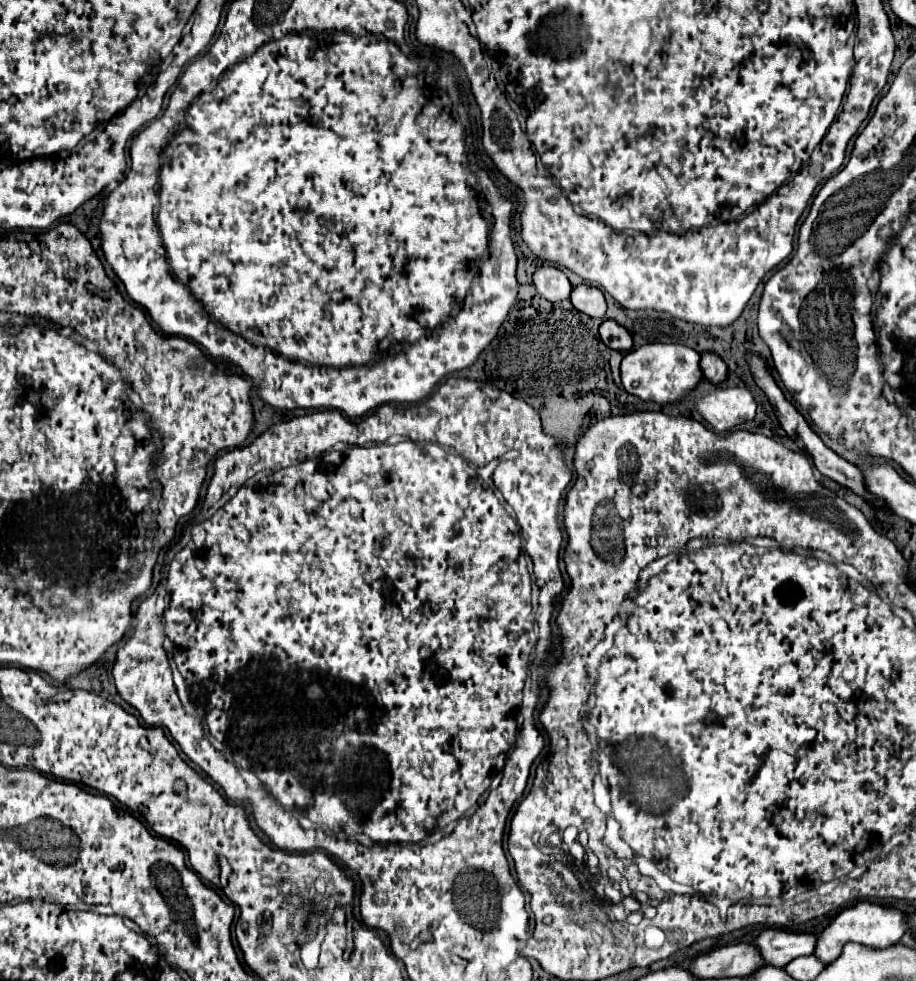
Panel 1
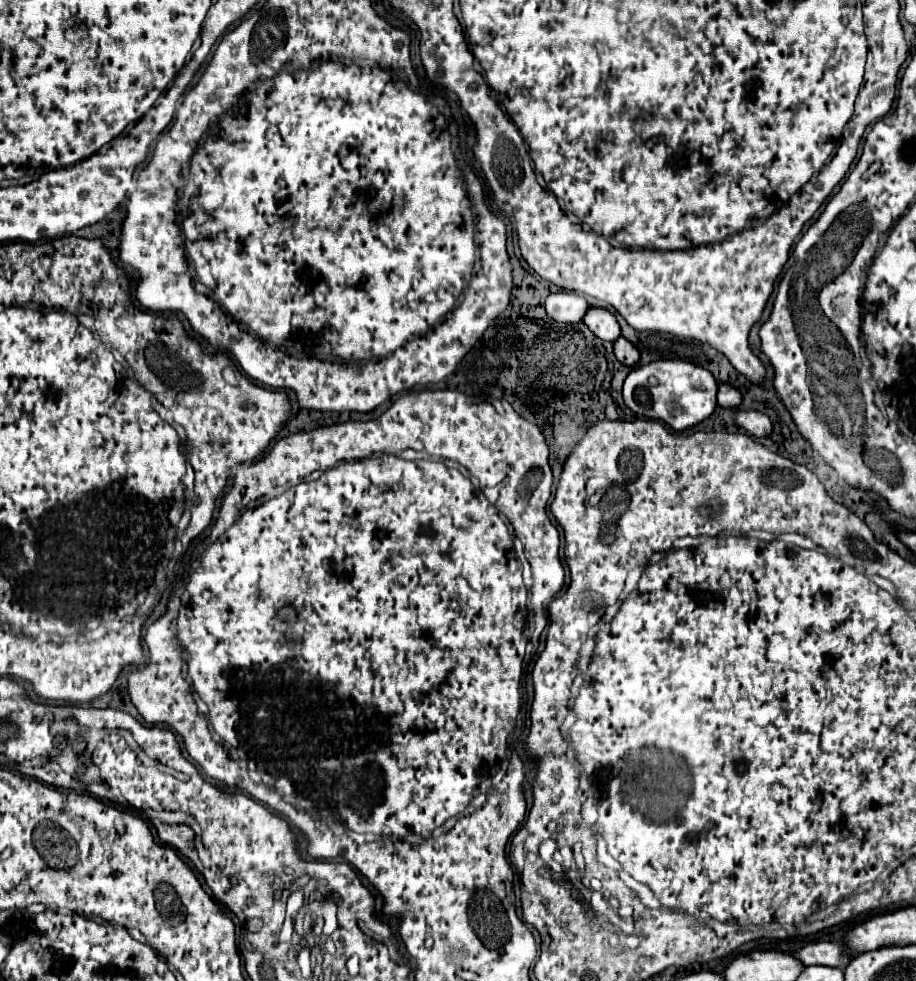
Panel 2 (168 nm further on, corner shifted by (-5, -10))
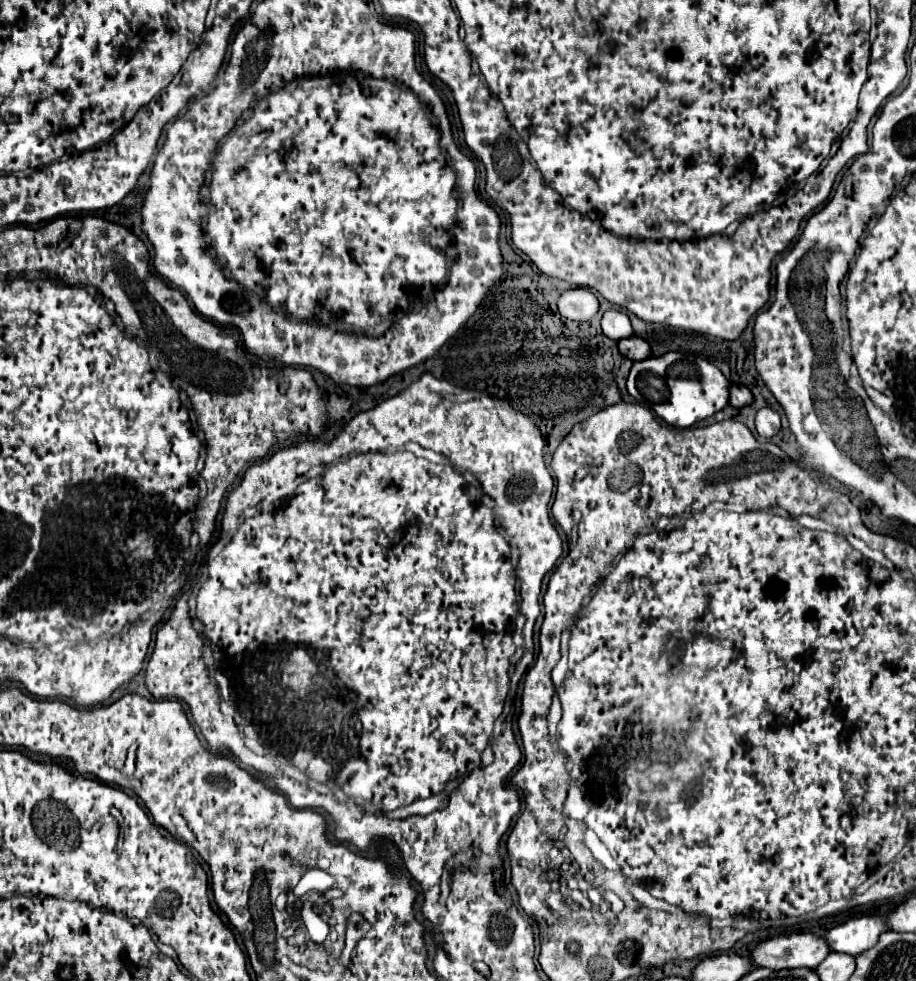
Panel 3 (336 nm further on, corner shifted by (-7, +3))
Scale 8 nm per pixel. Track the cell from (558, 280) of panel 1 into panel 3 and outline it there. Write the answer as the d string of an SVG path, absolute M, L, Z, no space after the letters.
M584 287L566 289L558 297L558 311L566 319L572 319L572 321L588 321L598 311L598 299L594 297L592 291L584 289Z

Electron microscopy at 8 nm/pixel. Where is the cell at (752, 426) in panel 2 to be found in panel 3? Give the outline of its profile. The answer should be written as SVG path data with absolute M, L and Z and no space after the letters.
M762 407L758 409L756 413L756 431L760 437L764 439L770 439L774 437L778 431L780 431L780 419L778 419L778 413L770 407Z

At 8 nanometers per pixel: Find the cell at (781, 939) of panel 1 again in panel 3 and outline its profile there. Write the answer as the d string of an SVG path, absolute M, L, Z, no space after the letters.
M858 917L850 919L834 929L830 929L824 937L830 951L860 955L872 945L876 945L880 933L886 931L884 919L880 917Z

